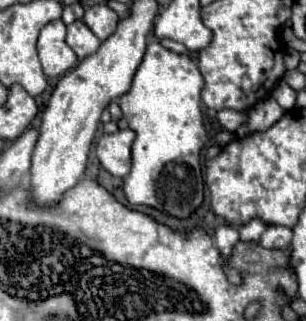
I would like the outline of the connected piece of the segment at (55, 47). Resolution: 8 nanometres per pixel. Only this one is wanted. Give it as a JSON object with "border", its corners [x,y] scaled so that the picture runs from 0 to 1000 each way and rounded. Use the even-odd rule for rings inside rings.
{"border":[[[203,59],[157,72],[131,97],[124,171],[157,240],[196,240],[255,196],[255,178],[216,140],[216,78],[203,72]]]}

